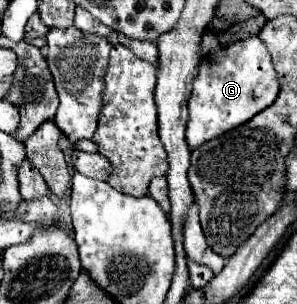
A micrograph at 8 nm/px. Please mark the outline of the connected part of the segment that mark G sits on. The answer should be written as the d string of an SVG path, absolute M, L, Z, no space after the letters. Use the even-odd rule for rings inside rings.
M259 37L237 41L215 55L207 55L201 61L199 75L193 81L193 93L189 97L189 123L187 143L197 149L205 141L211 141L229 129L235 129L269 107L279 93L279 81L271 69L271 57Z

